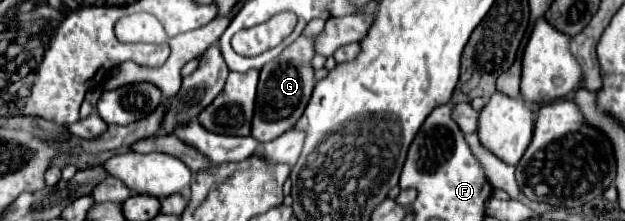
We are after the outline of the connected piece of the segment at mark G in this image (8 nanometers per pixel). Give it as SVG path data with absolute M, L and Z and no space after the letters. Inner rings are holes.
M299 37L275 61L267 63L261 69L257 99L255 99L255 115L253 115L253 123L251 123L251 135L259 143L273 141L277 135L281 135L283 131L293 127L299 121L299 117L303 115L303 111L309 103L309 97L311 97L311 91L315 87L313 67L311 67L313 55L315 55L313 37L311 39Z

